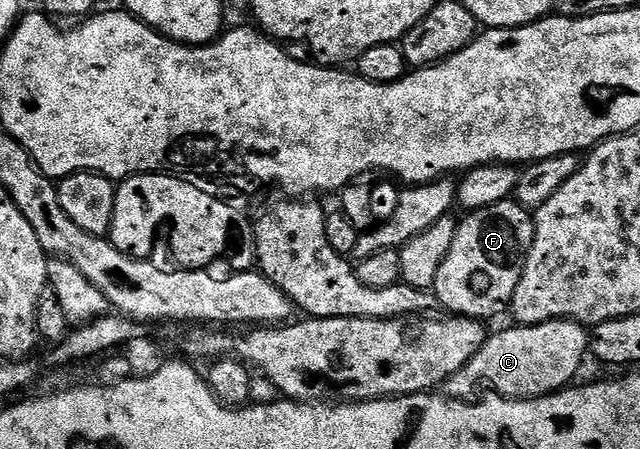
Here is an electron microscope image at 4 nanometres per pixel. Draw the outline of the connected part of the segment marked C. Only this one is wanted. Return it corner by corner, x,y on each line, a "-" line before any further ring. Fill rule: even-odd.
549,320
543,324
524,324
506,328
503,332
487,335
484,346
472,354
472,358
463,368
456,370
452,378
444,385
445,395
451,400
469,401
481,384
487,384
491,393
512,400
536,400
540,396
550,396
553,392
561,392
563,388
575,383
574,375
582,368
582,363
588,360
590,350
590,332
587,325
577,324
575,320

